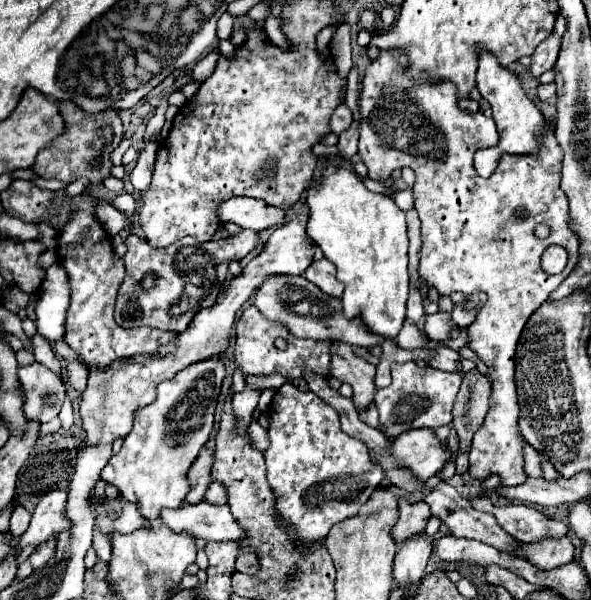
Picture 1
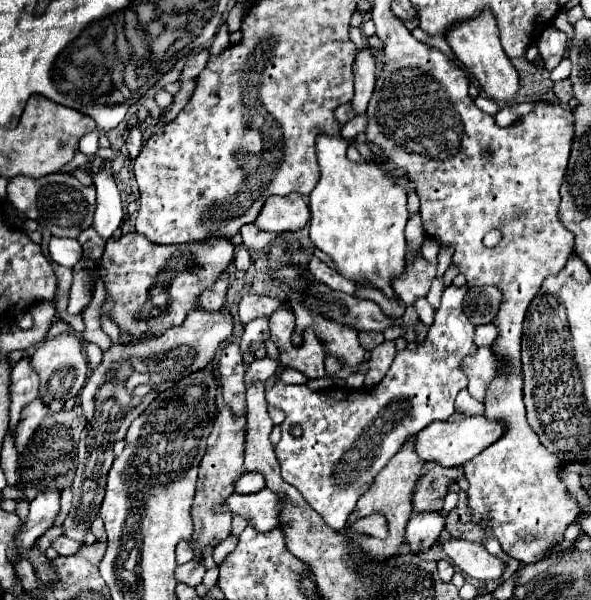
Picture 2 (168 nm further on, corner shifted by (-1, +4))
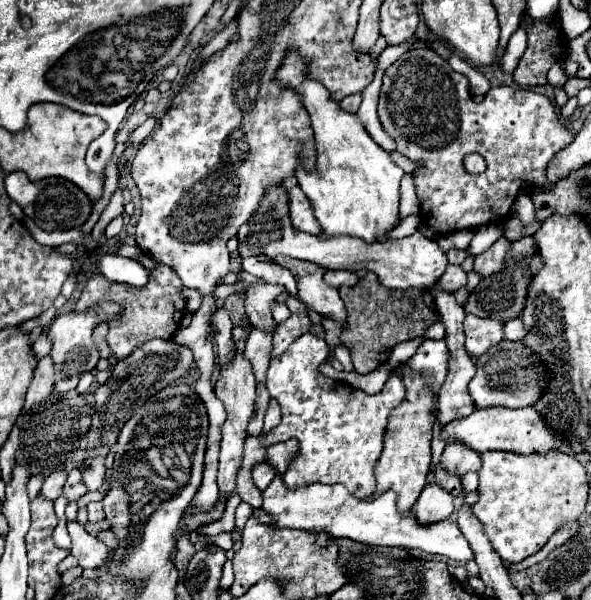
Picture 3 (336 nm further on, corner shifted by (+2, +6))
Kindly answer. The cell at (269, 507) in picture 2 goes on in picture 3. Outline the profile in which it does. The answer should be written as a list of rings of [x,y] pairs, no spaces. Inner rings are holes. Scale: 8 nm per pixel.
[[[280,476],[272,480],[272,484],[262,492],[262,510],[272,518],[272,526],[276,528],[298,528],[298,530],[314,530],[314,532],[328,532],[336,538],[344,536],[362,544],[372,546],[402,546],[402,548],[420,548],[428,554],[438,554],[454,560],[456,564],[466,564],[474,560],[474,552],[460,532],[456,522],[442,520],[432,526],[420,526],[414,520],[412,510],[400,514],[396,510],[396,494],[384,492],[372,502],[358,500],[344,486],[334,484],[310,484],[304,488],[284,488]]]

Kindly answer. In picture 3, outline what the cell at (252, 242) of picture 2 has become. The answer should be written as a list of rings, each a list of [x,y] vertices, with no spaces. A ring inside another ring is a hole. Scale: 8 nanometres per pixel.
[[[256,256],[258,260],[272,260],[274,264],[280,264],[284,268],[288,268],[298,284],[298,298],[314,312],[318,312],[320,316],[326,316],[334,322],[346,322],[346,306],[338,294],[336,288],[324,284],[322,274],[324,270],[318,264],[308,264],[304,260],[294,260],[288,256],[276,256],[276,258],[268,258],[268,256]]]

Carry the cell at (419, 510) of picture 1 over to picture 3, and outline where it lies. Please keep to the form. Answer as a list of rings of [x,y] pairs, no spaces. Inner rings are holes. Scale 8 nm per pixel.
[[[446,444],[440,464],[448,474],[464,476],[466,472],[480,470],[480,454],[472,452],[470,448],[464,448],[462,444]]]

